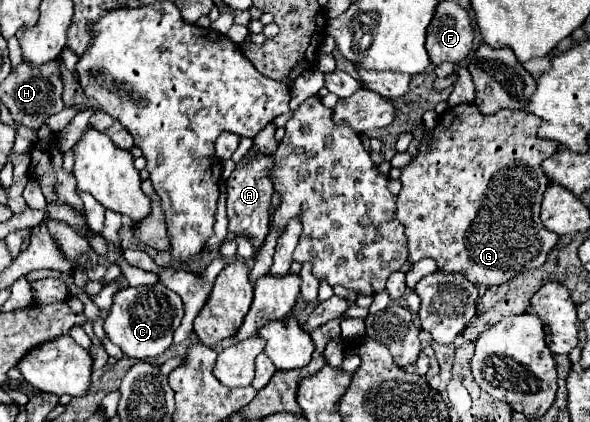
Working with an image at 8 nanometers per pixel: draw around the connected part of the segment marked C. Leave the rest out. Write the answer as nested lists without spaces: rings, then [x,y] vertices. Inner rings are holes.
[[[161,282],[155,286],[139,288],[139,294],[135,294],[135,296],[137,298],[133,298],[131,286],[119,290],[113,296],[113,306],[105,320],[105,334],[129,358],[135,358],[135,360],[155,358],[171,346],[171,336],[183,318],[183,304],[181,304],[181,298],[175,292],[171,292],[169,288],[165,288]],[[137,306],[139,306],[139,312],[137,312]]]

